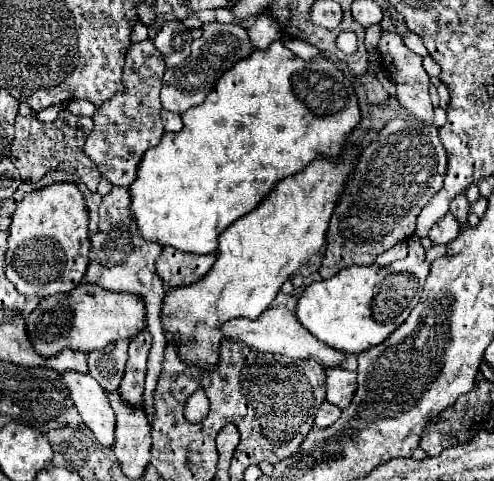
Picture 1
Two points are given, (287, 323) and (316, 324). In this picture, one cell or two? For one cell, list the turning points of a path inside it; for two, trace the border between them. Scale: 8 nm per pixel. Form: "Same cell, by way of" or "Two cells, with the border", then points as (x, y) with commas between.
Two cells, with the border (294, 310), (297, 320), (305, 327), (305, 330), (308, 330), (317, 340), (323, 341), (323, 344), (339, 352), (344, 352), (345, 355)

